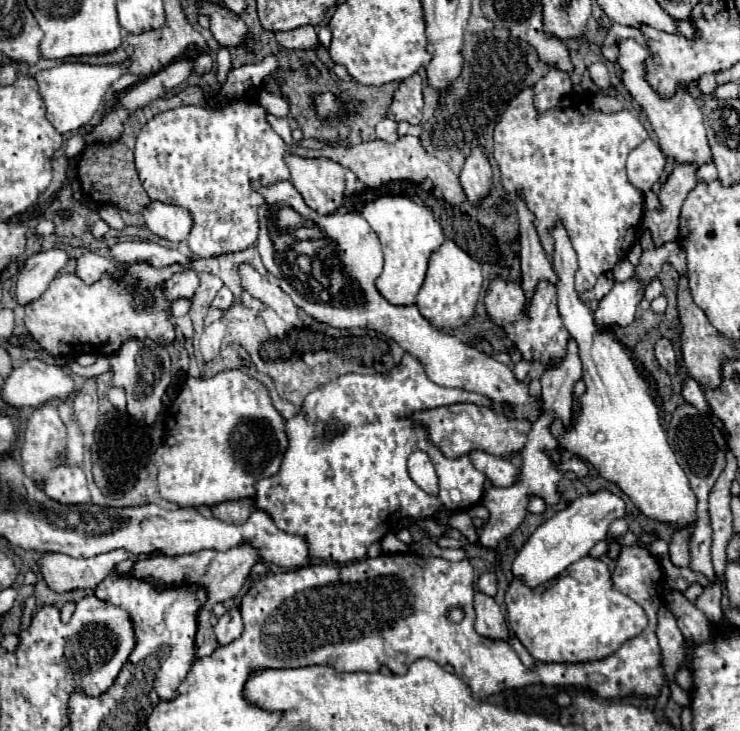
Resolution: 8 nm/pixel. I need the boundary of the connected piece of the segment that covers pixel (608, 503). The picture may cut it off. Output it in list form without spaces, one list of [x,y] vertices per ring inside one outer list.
[[[607,489],[581,495],[569,507],[555,513],[551,519],[547,519],[543,525],[537,527],[537,531],[529,537],[529,541],[521,547],[521,551],[513,561],[513,575],[525,579],[529,587],[547,583],[549,579],[561,575],[571,563],[585,557],[597,541],[607,537],[609,525],[615,519],[621,519],[623,515],[625,515],[625,501]]]

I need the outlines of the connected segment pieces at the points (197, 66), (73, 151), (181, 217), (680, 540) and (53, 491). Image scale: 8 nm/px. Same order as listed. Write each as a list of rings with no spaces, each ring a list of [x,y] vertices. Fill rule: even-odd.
[[[203,53],[199,55],[195,61],[193,61],[193,73],[195,75],[205,75],[214,69],[214,62],[209,53]]]
[[[75,135],[75,137],[73,137],[73,139],[69,139],[69,143],[67,143],[65,157],[67,157],[67,159],[71,159],[71,157],[79,155],[79,153],[83,151],[83,147],[85,147],[85,141],[83,141],[83,137],[81,137],[81,135]]]
[[[153,201],[143,211],[143,217],[145,217],[145,225],[151,233],[155,233],[163,239],[175,241],[175,243],[185,241],[193,227],[191,213],[185,207],[167,205],[167,203],[159,203],[159,201]]]
[[[687,525],[683,529],[677,529],[673,539],[671,539],[669,553],[671,553],[671,561],[677,567],[687,567],[689,561],[691,561],[691,555],[689,555],[689,537],[693,533],[693,527],[695,525]]]
[[[43,405],[33,411],[27,423],[27,433],[25,433],[25,443],[21,447],[21,457],[23,457],[23,471],[39,481],[43,479],[43,491],[49,499],[55,499],[63,505],[81,505],[89,501],[89,491],[87,491],[87,479],[83,473],[83,467],[67,467],[65,457],[67,457],[67,431],[65,425],[59,417],[59,411],[55,405]]]

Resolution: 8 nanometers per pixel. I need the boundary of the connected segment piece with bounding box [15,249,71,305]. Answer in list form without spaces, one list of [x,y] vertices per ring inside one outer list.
[[[49,249],[29,257],[17,277],[15,295],[19,305],[27,305],[39,299],[51,283],[51,279],[55,279],[57,273],[61,273],[69,259],[71,255],[65,249]]]

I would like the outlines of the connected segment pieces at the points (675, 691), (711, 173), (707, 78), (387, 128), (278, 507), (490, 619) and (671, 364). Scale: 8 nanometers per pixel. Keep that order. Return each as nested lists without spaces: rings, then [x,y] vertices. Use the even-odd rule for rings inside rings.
[[[671,681],[669,687],[671,687],[671,699],[675,703],[679,703],[681,707],[689,707],[691,705],[691,695],[687,695],[687,691],[683,691],[675,681]]]
[[[707,163],[707,165],[701,165],[697,169],[697,183],[709,183],[709,181],[715,181],[717,179],[717,169],[713,163]]]
[[[703,75],[699,79],[699,89],[703,95],[713,95],[715,89],[717,89],[717,81],[715,81],[715,75]]]
[[[385,117],[377,123],[377,139],[383,139],[387,143],[395,143],[399,139],[397,135],[397,121]]]
[[[405,353],[401,363],[385,375],[349,373],[327,385],[317,387],[305,397],[301,411],[291,421],[287,421],[289,447],[283,457],[281,473],[257,481],[257,507],[267,511],[279,529],[307,537],[311,559],[325,559],[335,563],[363,559],[367,555],[369,545],[373,541],[379,541],[387,533],[389,519],[395,521],[407,515],[431,517],[439,509],[439,505],[445,505],[447,509],[469,509],[471,505],[479,503],[483,495],[485,475],[473,467],[467,455],[459,459],[447,459],[427,439],[425,429],[417,421],[407,419],[411,413],[419,409],[433,409],[451,403],[475,403],[491,407],[491,403],[483,403],[483,395],[479,393],[447,389],[433,383],[425,375],[425,367],[409,353]],[[413,449],[425,451],[431,463],[435,465],[439,477],[437,497],[421,491],[421,487],[409,477],[405,465]]]
[[[477,591],[475,593],[475,631],[489,639],[509,639],[509,629],[505,623],[505,617],[495,603],[493,597]]]
[[[661,337],[661,339],[655,343],[655,357],[657,357],[659,365],[661,365],[669,375],[677,375],[679,365],[677,365],[677,359],[675,359],[675,349],[673,349],[671,339]]]

